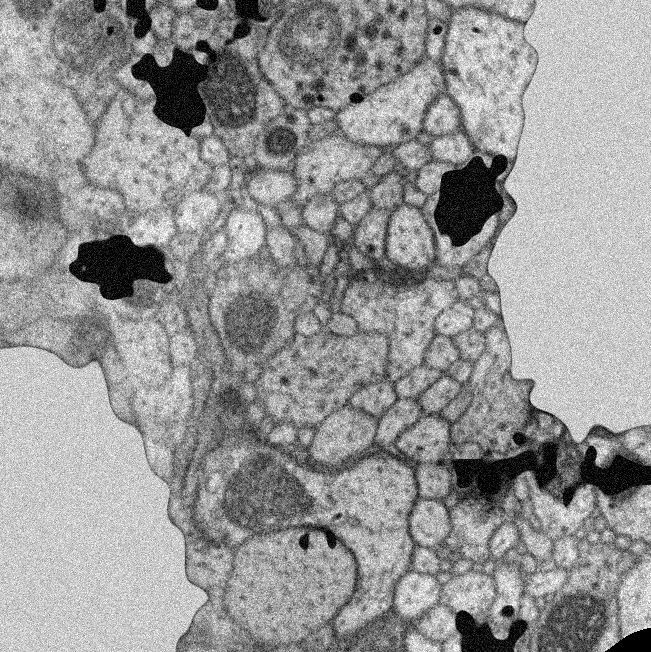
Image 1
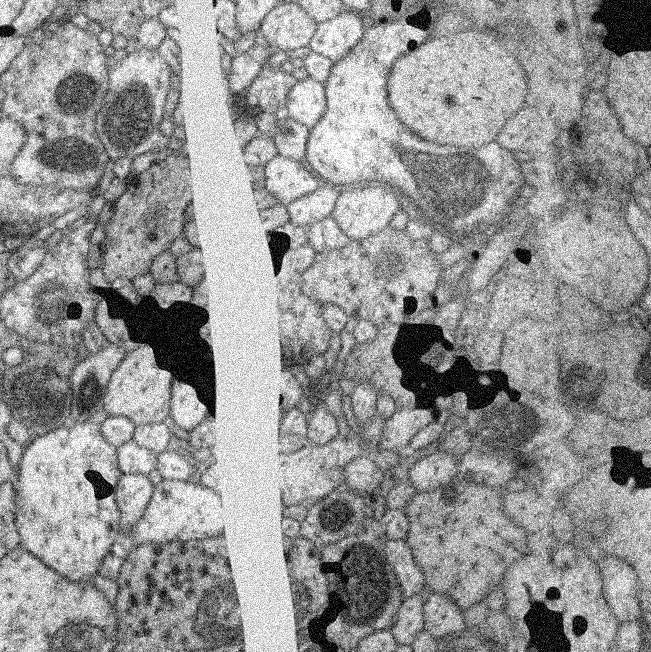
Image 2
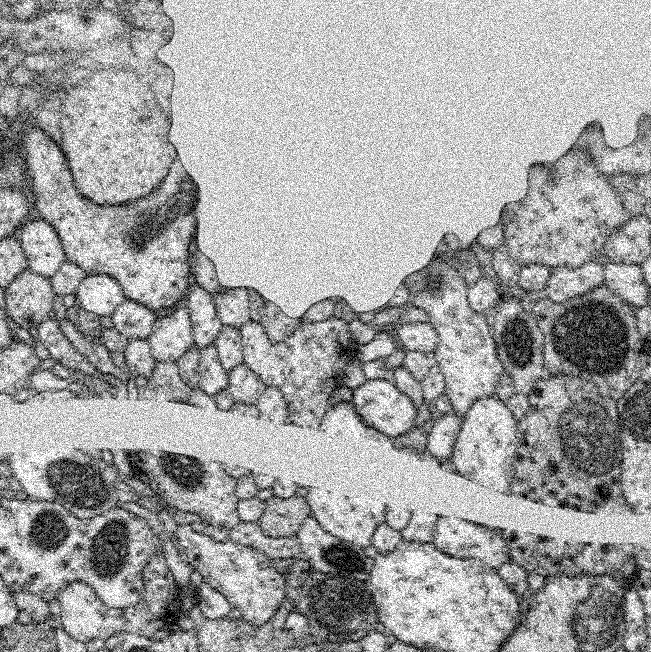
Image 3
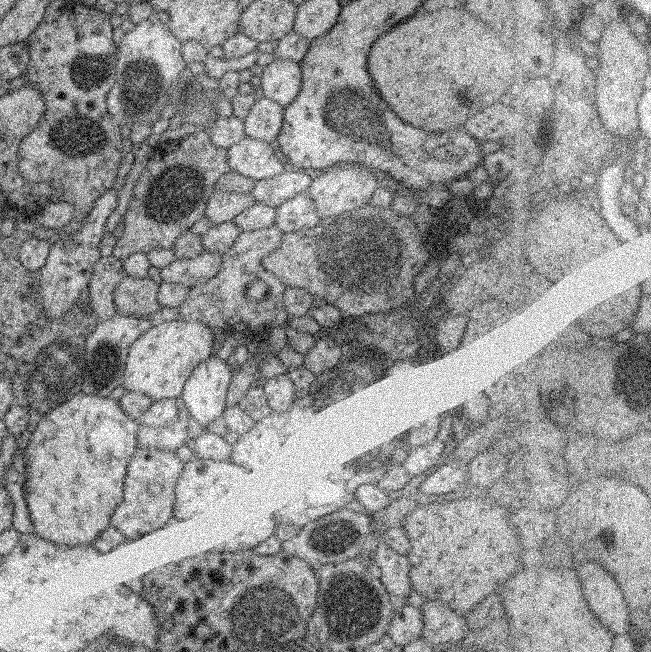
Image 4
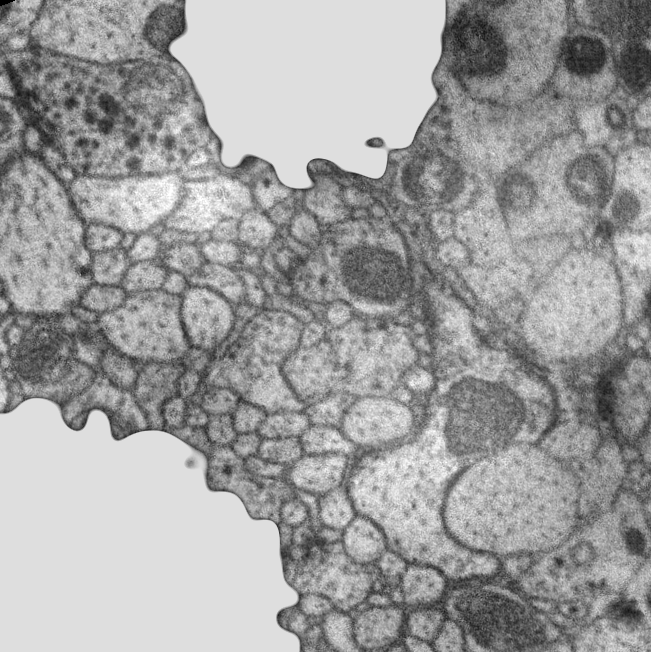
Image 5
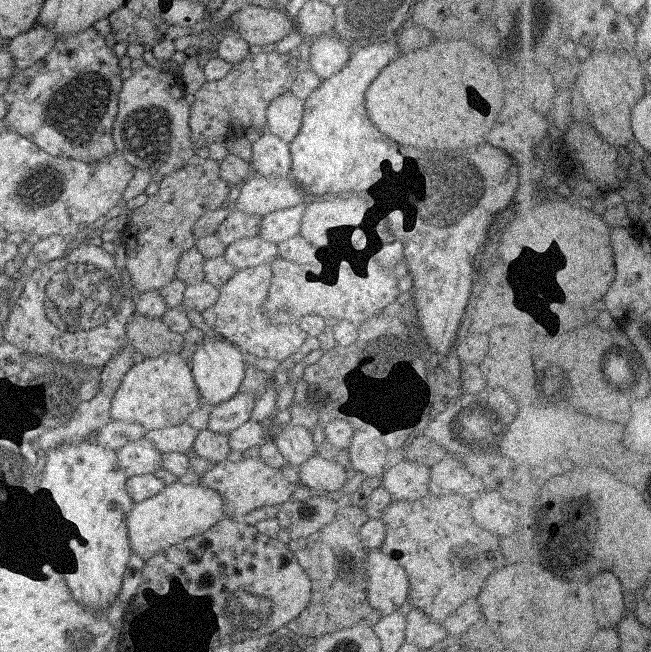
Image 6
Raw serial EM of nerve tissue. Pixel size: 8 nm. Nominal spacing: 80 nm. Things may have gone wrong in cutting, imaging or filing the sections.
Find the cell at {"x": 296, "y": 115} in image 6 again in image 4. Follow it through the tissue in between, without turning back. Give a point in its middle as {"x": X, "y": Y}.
{"x": 281, "y": 81}

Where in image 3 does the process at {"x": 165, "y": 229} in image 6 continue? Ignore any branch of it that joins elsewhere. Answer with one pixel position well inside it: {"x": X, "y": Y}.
{"x": 179, "y": 467}

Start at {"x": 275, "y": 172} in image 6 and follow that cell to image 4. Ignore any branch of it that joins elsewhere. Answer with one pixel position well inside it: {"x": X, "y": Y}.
{"x": 264, "y": 122}

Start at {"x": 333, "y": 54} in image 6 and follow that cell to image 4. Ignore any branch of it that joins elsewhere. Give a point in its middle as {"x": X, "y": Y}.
{"x": 317, "y": 17}

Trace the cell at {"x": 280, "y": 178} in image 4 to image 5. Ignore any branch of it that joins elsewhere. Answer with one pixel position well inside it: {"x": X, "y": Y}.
{"x": 318, "y": 438}

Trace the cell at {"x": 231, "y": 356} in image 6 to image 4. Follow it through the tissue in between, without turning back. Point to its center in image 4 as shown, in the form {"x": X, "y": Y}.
{"x": 204, "y": 394}

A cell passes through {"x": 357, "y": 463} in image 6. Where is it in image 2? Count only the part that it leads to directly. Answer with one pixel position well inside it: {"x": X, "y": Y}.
{"x": 399, "y": 429}

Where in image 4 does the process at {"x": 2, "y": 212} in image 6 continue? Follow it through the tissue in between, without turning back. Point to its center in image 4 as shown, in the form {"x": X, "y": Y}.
{"x": 10, "y": 117}

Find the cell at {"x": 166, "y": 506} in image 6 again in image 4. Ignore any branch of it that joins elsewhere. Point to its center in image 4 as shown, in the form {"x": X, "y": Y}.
{"x": 204, "y": 491}

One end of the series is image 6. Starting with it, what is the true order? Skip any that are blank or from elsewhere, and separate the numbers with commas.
6, 5, 1, 2, 3, 4

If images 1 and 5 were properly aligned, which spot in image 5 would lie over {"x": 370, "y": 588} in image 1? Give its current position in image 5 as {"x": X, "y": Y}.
{"x": 453, "y": 558}

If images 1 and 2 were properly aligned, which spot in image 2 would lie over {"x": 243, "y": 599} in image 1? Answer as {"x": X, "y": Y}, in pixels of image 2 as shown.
{"x": 506, "y": 90}

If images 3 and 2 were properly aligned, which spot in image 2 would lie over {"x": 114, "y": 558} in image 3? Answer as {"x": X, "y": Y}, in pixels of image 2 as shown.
{"x": 56, "y": 162}

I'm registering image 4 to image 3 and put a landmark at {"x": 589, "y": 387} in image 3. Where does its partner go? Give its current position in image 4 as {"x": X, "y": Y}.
{"x": 308, "y": 609}

